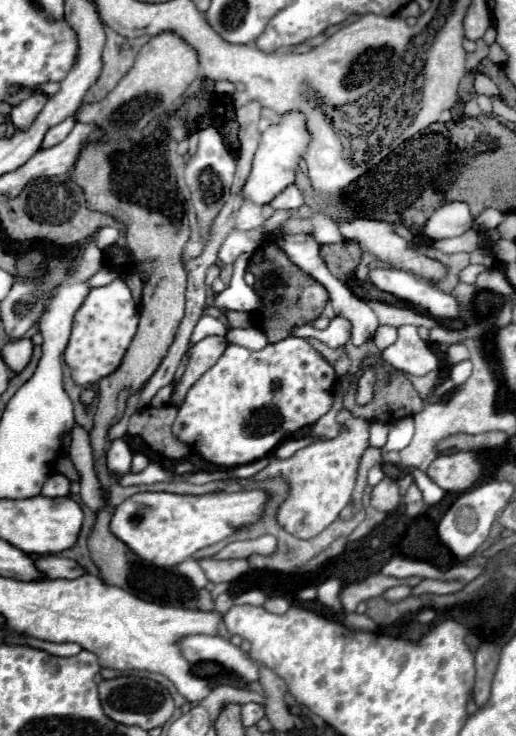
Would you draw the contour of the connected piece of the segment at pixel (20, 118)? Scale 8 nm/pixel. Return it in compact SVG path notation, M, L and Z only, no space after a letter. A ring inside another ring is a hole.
M36 92L28 100L22 100L20 104L16 104L10 112L16 130L26 130L34 122L34 118L38 116L38 112L42 110L44 104L46 104L46 96L42 92Z

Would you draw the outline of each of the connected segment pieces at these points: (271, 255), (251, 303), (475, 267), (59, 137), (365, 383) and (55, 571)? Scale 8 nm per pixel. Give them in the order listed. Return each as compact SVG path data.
M264 242L262 248L258 248L250 262L248 262L248 272L262 272L258 274L258 282L256 282L256 290L264 296L264 298L272 298L272 296L282 296L284 302L280 304L268 304L264 306L262 310L254 312L252 318L254 318L254 324L268 336L268 342L278 342L278 340L284 340L290 330L294 326L302 326L302 324L308 324L312 320L316 320L316 316L320 316L320 312L324 310L326 302L330 300L328 298L328 292L322 284L318 284L312 276L308 276L306 272L302 272L296 264L288 262L286 256L282 256L282 252L278 252L278 246L274 242Z
M240 258L234 262L234 276L232 282L224 292L216 296L216 306L226 312L226 310L244 310L244 312L254 312L260 306L264 306L264 298L256 294L246 282L244 282L244 272L240 270Z
M470 264L466 266L462 272L460 272L460 282L466 282L466 284L474 284L474 278L484 272L486 268L482 264Z
M72 114L70 118L66 118L64 122L60 122L58 126L54 126L54 128L50 128L48 132L46 132L46 136L44 136L44 142L42 142L42 148L50 148L50 146L56 146L58 142L62 142L66 136L68 136L68 132L72 130L72 126L76 124L76 114Z
M366 366L362 378L358 380L358 396L356 396L358 404L366 404L372 400L372 386L374 386L374 370L372 366Z
M44 556L36 560L36 566L46 574L46 578L80 578L86 574L86 568L80 566L76 560L64 558L64 556Z

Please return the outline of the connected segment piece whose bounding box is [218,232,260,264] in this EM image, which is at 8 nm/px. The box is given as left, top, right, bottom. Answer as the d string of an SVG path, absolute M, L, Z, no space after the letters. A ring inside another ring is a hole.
M232 232L224 240L224 244L222 244L220 252L218 252L218 258L220 258L222 264L232 264L242 252L254 252L258 246L260 244L250 240L246 232Z

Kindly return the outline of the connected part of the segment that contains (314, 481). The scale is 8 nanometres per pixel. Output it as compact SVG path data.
M342 410L338 414L338 420L344 424L344 430L334 438L334 440L326 440L326 442L314 442L302 450L298 450L292 458L288 460L278 460L278 458L270 458L270 464L260 472L256 474L254 478L248 478L248 480L240 480L242 484L250 482L250 480L264 480L266 476L284 476L290 486L292 486L292 494L290 498L282 504L280 512L278 512L278 522L280 526L298 536L298 538L312 538L316 534L320 534L328 524L332 524L338 514L342 512L342 508L348 504L350 500L350 494L352 494L352 488L354 488L354 482L356 482L356 468L358 468L358 460L362 456L362 452L368 448L368 424L366 420L362 418L356 418L352 412L348 410Z

